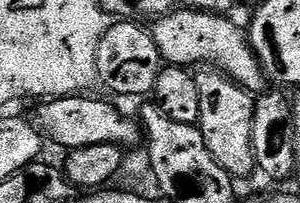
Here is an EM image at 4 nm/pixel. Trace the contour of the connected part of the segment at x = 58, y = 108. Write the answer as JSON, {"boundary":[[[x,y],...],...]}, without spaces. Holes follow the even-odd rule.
{"boundary":[[[73,95],[71,97],[57,97],[45,100],[36,109],[36,114],[30,117],[41,137],[61,145],[64,151],[85,149],[102,143],[129,147],[128,145],[141,144],[142,129],[135,120],[123,117],[108,101],[99,101],[92,95]],[[52,140],[52,141],[51,141]]]}

